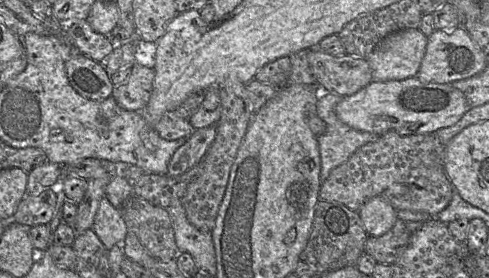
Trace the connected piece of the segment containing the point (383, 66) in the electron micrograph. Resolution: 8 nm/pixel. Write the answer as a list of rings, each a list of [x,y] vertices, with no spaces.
[[[418,28],[396,31],[383,38],[366,57],[373,80],[403,80],[416,76],[427,39]]]

